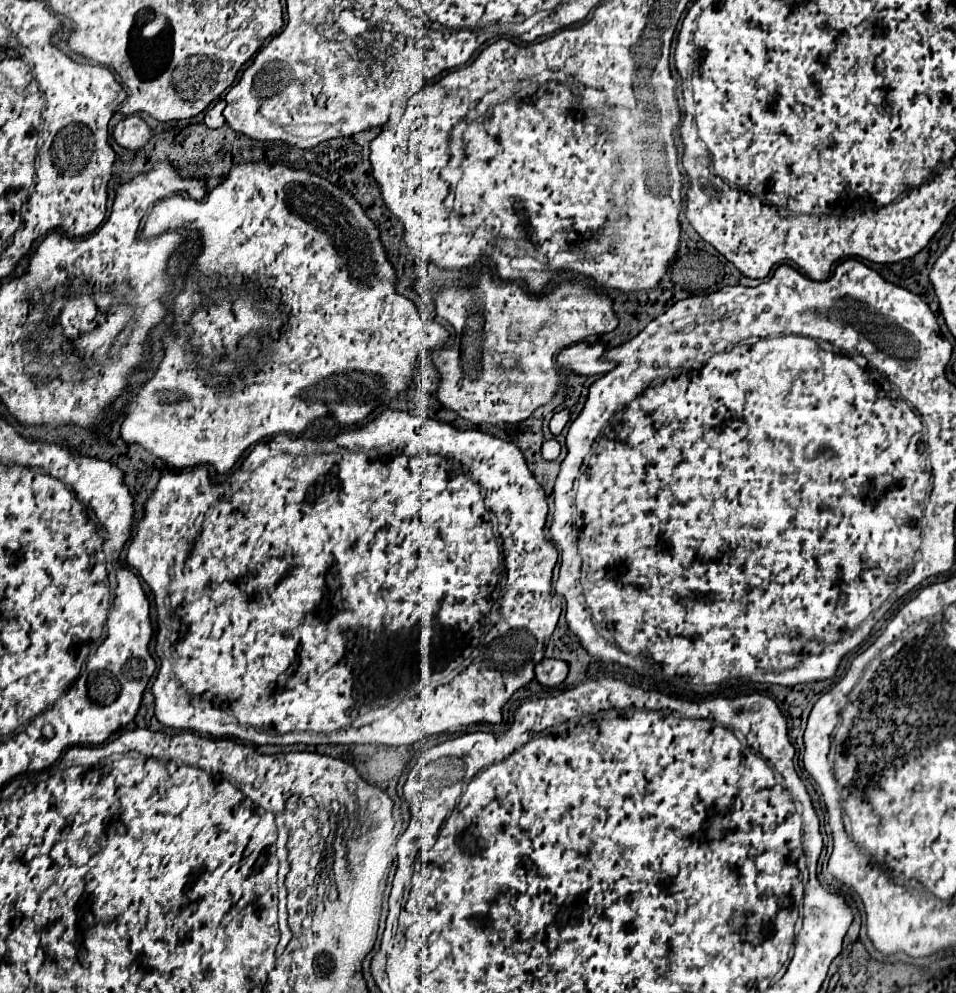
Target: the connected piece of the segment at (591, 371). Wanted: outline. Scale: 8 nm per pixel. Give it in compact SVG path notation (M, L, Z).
M576 343L560 351L558 365L568 367L576 375L600 375L608 373L614 365L612 361L604 361L604 345L600 343Z

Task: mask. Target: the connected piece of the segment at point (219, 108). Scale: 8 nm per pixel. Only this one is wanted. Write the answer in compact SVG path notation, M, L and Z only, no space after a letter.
M218 99L218 101L208 109L208 113L206 113L206 117L204 117L204 123L206 123L210 129L222 127L222 125L226 123L226 119L224 119L224 115L222 115L224 107L226 107L226 101L224 101L224 99Z

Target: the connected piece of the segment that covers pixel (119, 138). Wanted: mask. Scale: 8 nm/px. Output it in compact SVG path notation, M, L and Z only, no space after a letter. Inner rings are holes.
M130 115L114 127L114 139L126 149L142 149L152 137L152 129L140 115Z

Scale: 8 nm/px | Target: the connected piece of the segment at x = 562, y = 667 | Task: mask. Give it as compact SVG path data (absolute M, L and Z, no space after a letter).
M542 659L536 665L536 681L544 687L560 685L568 675L568 663L560 659Z

